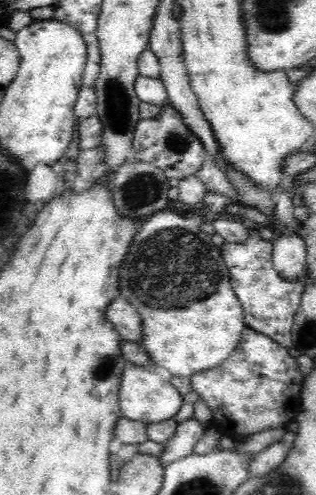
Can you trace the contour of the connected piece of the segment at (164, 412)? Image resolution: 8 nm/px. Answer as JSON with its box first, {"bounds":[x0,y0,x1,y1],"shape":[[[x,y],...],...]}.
{"bounds":[118,364,183,424],"shape":[[[128,364],[120,378],[118,405],[122,417],[145,424],[175,419],[183,404],[183,397],[169,381],[172,374],[156,367]]]}

